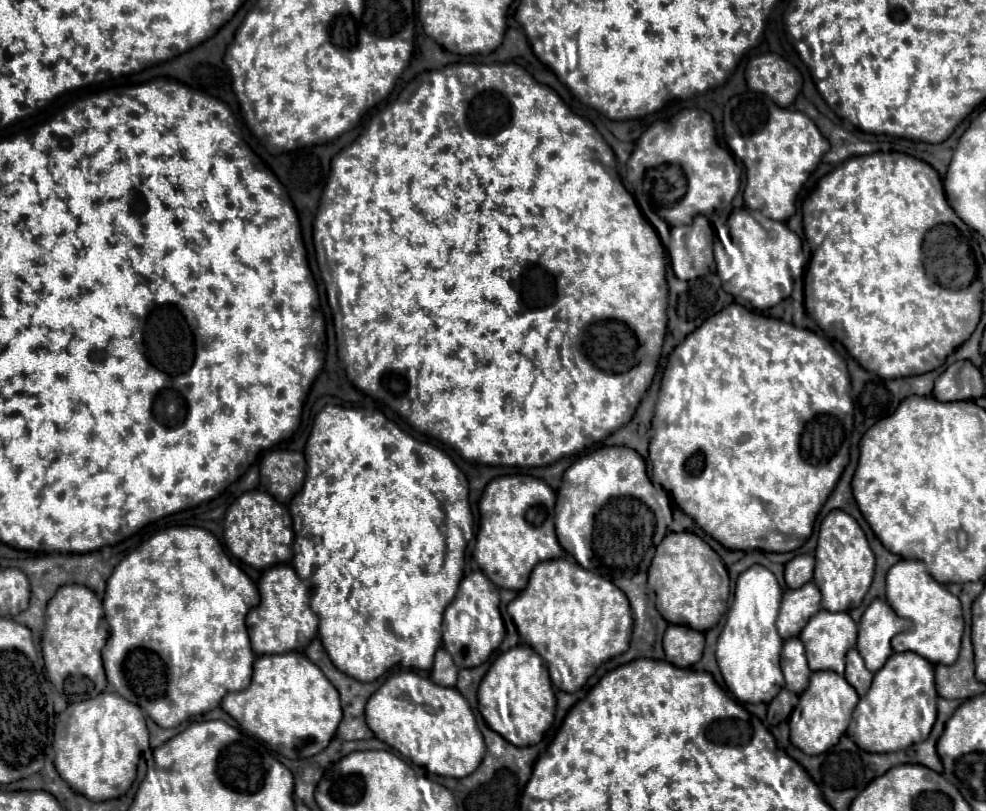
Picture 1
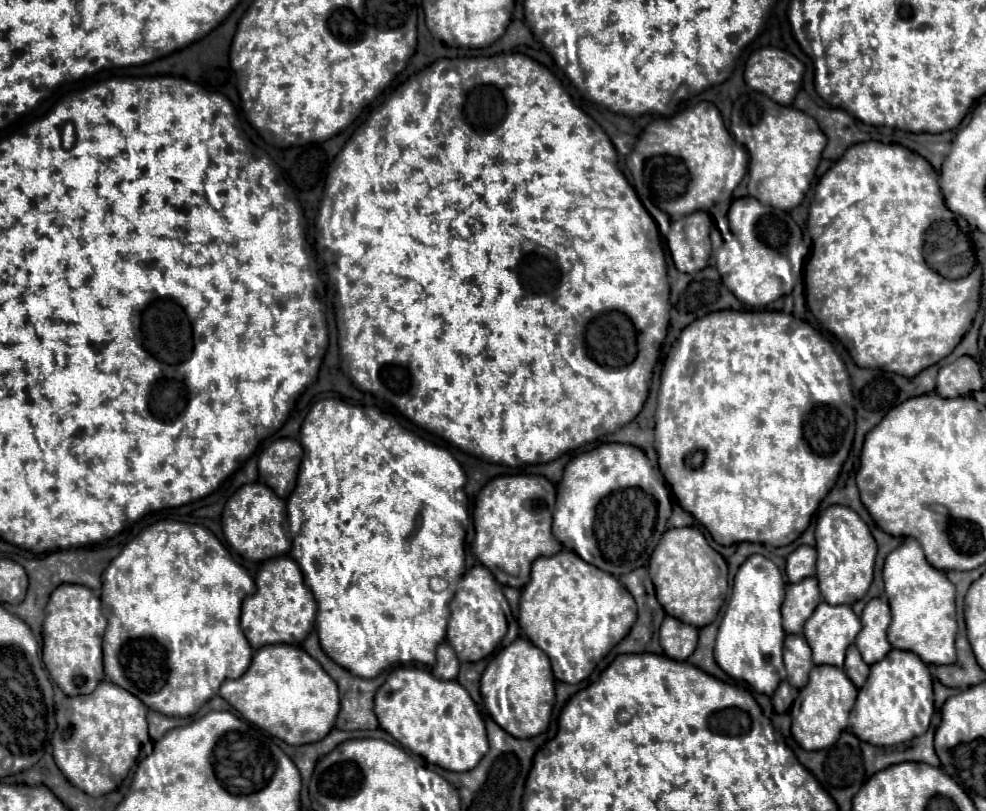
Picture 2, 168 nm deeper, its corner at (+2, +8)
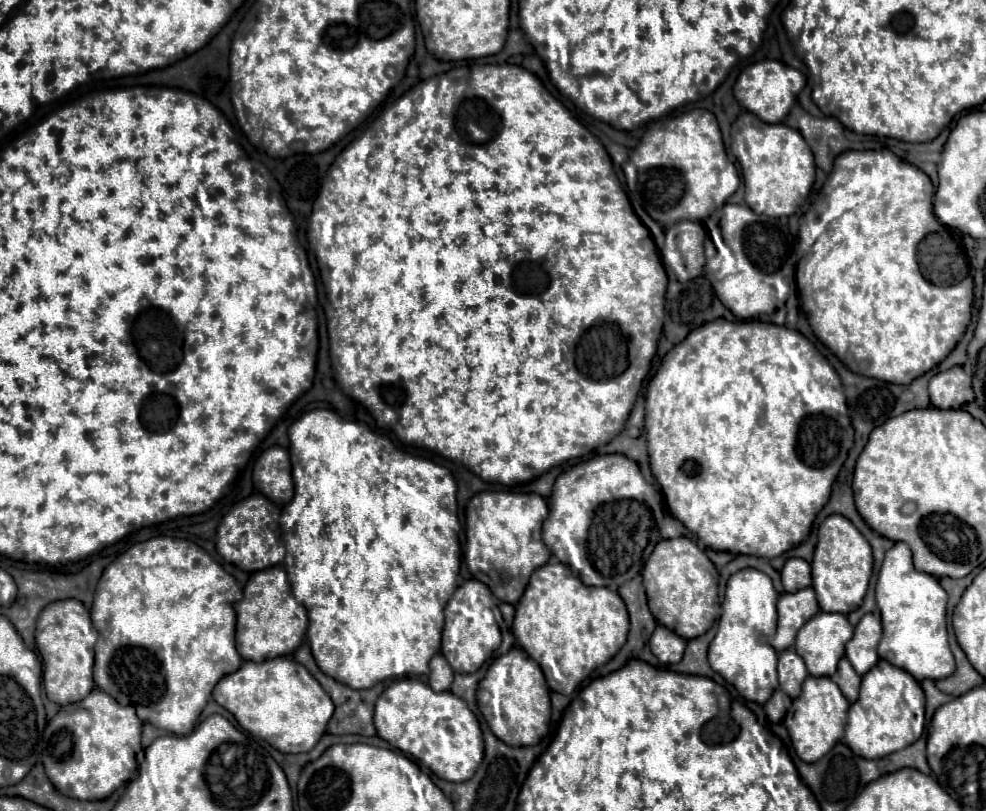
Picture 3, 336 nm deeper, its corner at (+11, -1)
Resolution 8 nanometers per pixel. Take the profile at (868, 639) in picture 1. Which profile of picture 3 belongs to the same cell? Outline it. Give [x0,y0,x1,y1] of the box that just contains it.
[847,613,881,675]

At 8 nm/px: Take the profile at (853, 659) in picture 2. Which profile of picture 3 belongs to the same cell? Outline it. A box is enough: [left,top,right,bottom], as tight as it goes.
[833,657,861,703]

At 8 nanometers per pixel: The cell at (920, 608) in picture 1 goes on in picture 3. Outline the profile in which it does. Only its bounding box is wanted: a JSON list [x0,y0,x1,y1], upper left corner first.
[877,543,955,681]

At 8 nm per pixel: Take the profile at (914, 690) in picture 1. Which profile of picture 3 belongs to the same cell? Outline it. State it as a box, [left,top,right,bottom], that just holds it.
[843,661,925,759]

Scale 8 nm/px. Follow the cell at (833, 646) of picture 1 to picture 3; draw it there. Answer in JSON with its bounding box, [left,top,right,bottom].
[795,611,853,677]

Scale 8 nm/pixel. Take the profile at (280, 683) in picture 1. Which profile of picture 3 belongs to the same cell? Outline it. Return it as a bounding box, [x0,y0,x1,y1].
[213,657,333,753]

